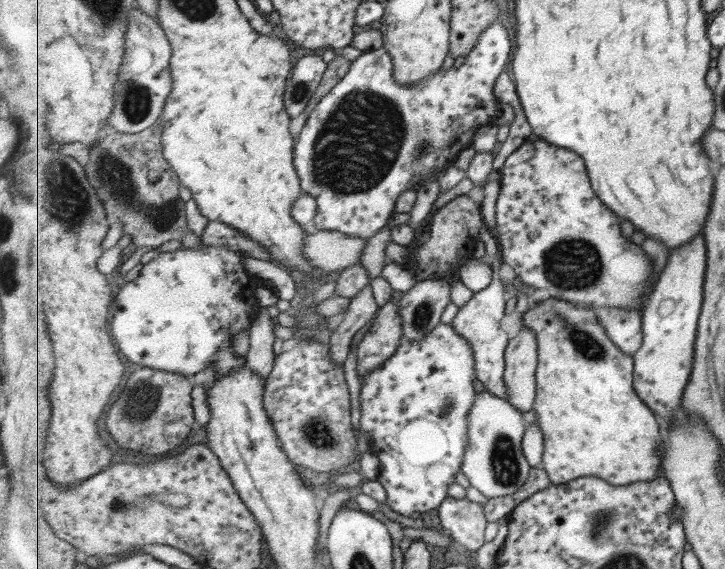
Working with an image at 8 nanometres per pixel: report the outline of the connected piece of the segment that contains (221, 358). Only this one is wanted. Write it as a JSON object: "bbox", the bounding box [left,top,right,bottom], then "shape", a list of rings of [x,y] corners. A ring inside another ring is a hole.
{"bbox":[111,244,263,377],"shape":[[[203,244],[202,250],[189,250],[181,246],[174,252],[165,252],[159,254],[156,250],[146,252],[145,256],[141,258],[141,262],[144,266],[137,278],[133,281],[127,282],[119,292],[117,292],[113,304],[113,316],[114,323],[111,324],[111,332],[115,335],[115,343],[119,344],[120,351],[123,352],[125,358],[131,363],[142,364],[145,367],[151,367],[162,371],[177,372],[184,374],[197,374],[201,372],[209,362],[213,362],[216,370],[216,377],[223,377],[227,375],[229,371],[239,371],[239,367],[247,365],[247,358],[241,356],[241,354],[235,354],[235,335],[239,332],[243,332],[247,329],[251,330],[253,323],[257,315],[259,314],[259,304],[257,298],[257,287],[259,283],[263,281],[261,278],[255,277],[255,275],[249,274],[245,269],[243,259],[247,256],[245,254],[232,252],[230,249],[222,247],[209,247]]]}

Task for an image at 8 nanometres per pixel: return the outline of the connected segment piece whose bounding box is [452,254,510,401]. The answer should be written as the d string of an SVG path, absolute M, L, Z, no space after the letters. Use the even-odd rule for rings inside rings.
M495 255L490 258L491 270L493 270L493 282L489 288L485 288L483 292L476 292L471 299L463 307L459 308L459 312L452 321L454 327L458 329L459 335L467 338L471 343L471 347L475 351L475 368L478 372L478 380L484 385L486 390L491 394L505 398L509 401L509 387L505 382L506 358L505 353L509 346L509 334L501 329L501 320L506 313L508 305L509 293L503 290L503 284L499 280L498 269L502 257Z

